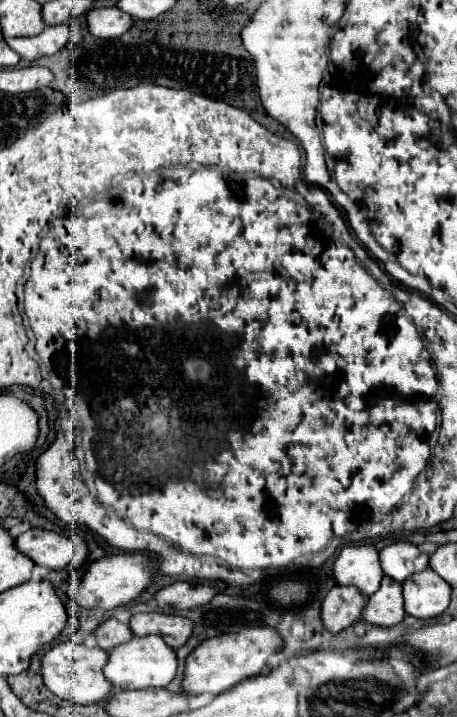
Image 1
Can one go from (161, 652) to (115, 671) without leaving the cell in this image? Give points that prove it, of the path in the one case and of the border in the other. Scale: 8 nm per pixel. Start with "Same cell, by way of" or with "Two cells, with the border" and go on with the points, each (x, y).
Same cell, by way of (146, 654)

